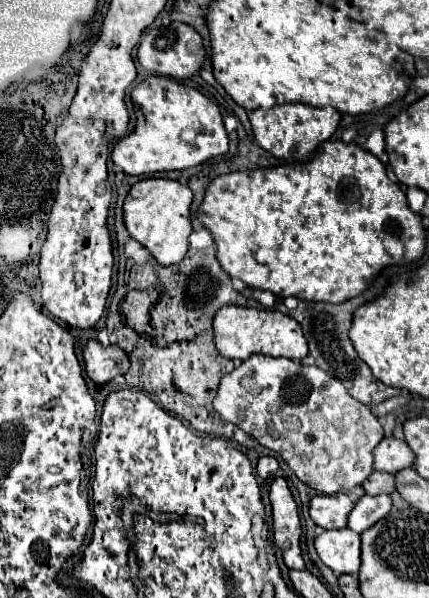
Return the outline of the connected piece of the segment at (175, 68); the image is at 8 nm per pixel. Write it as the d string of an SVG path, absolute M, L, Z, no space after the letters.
M170 22L168 26L158 26L158 28L148 30L148 34L144 34L144 38L138 46L136 56L138 56L138 62L152 74L186 80L200 70L206 50L204 50L202 38L196 34L196 30L192 30L190 26L184 26L182 22Z

